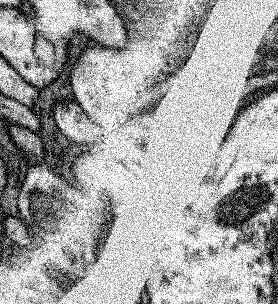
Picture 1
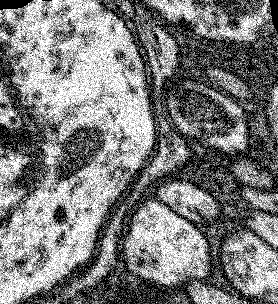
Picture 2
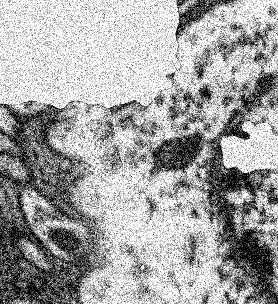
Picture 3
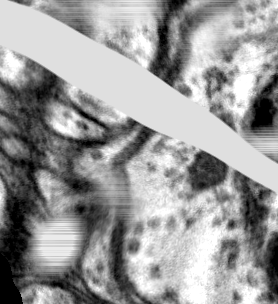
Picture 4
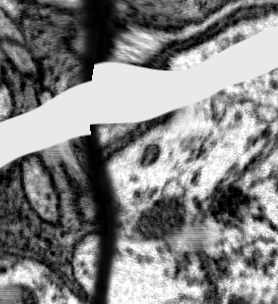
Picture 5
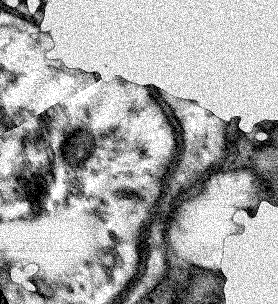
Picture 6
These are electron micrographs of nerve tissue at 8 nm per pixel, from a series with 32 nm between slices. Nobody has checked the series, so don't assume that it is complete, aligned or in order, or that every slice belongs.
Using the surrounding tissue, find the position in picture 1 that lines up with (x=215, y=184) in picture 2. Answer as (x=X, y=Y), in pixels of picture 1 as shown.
(x=50, y=131)

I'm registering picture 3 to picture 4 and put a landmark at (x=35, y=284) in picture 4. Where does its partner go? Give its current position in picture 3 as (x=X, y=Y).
(x=17, y=300)

